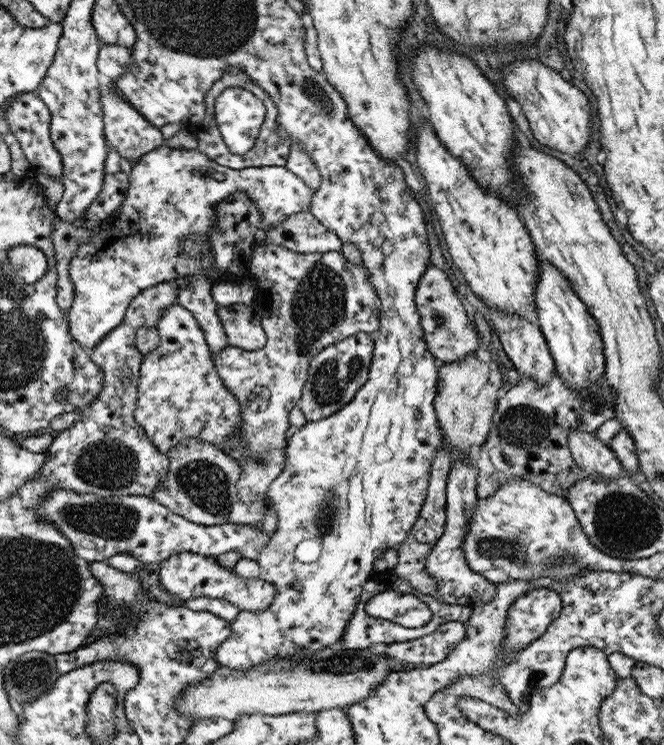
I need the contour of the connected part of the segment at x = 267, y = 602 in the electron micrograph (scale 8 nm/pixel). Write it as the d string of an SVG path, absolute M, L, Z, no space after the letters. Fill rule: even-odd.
M181 552L160 563L159 581L162 586L175 598L178 604L186 600L206 596L220 598L237 606L241 611L258 612L266 610L274 602L276 589L258 578L241 578L233 568L224 568L214 556L202 556L193 552Z

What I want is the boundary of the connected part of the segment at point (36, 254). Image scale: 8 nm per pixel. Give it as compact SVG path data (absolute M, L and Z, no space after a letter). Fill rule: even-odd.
M20 245L6 253L16 275L23 278L28 285L42 278L47 271L47 258L44 252L37 247Z

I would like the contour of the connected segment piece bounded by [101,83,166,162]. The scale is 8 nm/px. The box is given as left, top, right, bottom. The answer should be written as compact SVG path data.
M102 85L101 106L103 109L103 133L108 146L122 158L131 162L165 145L165 138L159 128L154 128L115 88Z

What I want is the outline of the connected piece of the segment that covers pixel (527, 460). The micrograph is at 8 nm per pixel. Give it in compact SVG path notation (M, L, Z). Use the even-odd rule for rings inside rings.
M557 372L548 381L548 384L537 384L531 378L521 379L514 385L503 398L498 399L498 404L492 419L490 432L486 442L480 447L480 459L478 461L477 495L479 499L490 498L503 484L511 480L513 476L533 482L542 490L550 494L566 498L569 488L578 480L587 476L578 463L574 461L569 449L569 433L573 430L580 432L595 432L604 422L615 416L615 393L607 383L607 378L601 375L601 379L594 384L587 384L581 390L569 388Z

